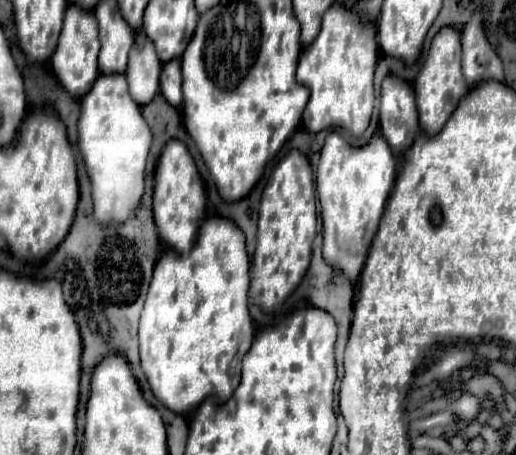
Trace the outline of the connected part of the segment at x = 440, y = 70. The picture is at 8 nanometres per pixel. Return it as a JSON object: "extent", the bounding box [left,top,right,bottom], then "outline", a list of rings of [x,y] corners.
{"extent":[414,25,468,135],"outline":[[[446,25],[442,27],[436,37],[432,39],[430,51],[422,63],[422,69],[416,77],[414,83],[414,91],[416,91],[416,103],[418,103],[418,115],[420,115],[420,127],[424,127],[424,131],[428,135],[436,135],[438,131],[442,131],[442,127],[446,125],[446,121],[450,119],[454,107],[458,105],[458,101],[462,99],[462,95],[466,95],[468,85],[466,79],[462,75],[462,45],[460,45],[460,29]]]}

